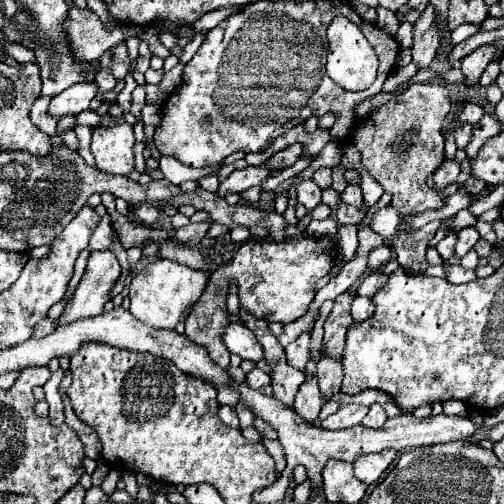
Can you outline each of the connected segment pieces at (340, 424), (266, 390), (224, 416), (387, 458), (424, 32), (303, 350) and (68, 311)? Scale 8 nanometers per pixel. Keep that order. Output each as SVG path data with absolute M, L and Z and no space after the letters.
M361 404L341 406L335 414L331 414L329 418L325 418L325 420L321 422L321 426L323 426L323 428L329 428L329 430L351 428L351 426L361 424L361 420L365 418L367 412L369 412L369 408L367 408L367 406L361 406Z
M257 366L247 374L247 384L251 384L251 388L263 392L263 394L273 394L273 388L271 388L271 378L259 370Z
M228 405L220 406L218 416L225 425L232 428L239 428L239 419L234 408Z
M383 450L379 454L363 454L353 462L355 476L365 484L377 482L379 476L385 472L385 468L395 460L395 456L397 456L395 450Z
M431 4L425 8L423 16L413 26L413 48L411 56L419 70L429 68L439 48L439 36L435 36L435 8Z
M305 330L293 344L285 346L285 354L287 354L287 362L291 362L291 366L305 370L305 364L309 362L309 344L311 344L311 332Z
M113 250L93 252L87 260L85 274L67 302L65 312L59 318L59 324L67 324L79 318L97 316L103 312L105 302L109 302L109 294L121 276L121 266Z

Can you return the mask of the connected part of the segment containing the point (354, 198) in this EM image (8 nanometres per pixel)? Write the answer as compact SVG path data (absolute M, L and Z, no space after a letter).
M349 184L349 186L345 188L345 192L341 194L341 200L343 200L343 202L347 202L347 204L353 204L355 208L361 208L363 194L361 194L359 184Z

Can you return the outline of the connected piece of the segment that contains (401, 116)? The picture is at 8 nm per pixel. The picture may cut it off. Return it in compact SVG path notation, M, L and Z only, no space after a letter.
M415 82L395 100L383 104L367 118L359 120L345 140L345 144L359 150L361 166L379 184L383 184L383 192L391 194L389 206L399 212L399 230L403 232L411 232L411 226L403 222L403 218L445 206L445 196L427 184L427 176L433 174L445 160L445 138L441 136L441 128L449 112L451 100L447 88L431 82Z

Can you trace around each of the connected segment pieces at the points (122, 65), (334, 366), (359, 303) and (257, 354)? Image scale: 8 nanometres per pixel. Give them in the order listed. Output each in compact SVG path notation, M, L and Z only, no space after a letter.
M119 44L119 48L111 48L111 52L105 52L99 60L99 70L109 70L115 80L123 80L129 72L129 58L127 58L127 46Z
M329 356L321 358L317 362L317 372L319 372L319 388L323 392L323 398L331 400L335 394L341 392L341 378L343 378L341 360Z
M355 296L355 300L351 302L351 316L353 316L353 320L357 320L357 322L367 320L373 312L375 312L375 306L373 306L373 302L371 302L369 298Z
M239 322L227 326L227 330L223 334L223 342L231 354L239 354L245 360L253 360L253 362L265 360L263 346L255 338L255 334Z

